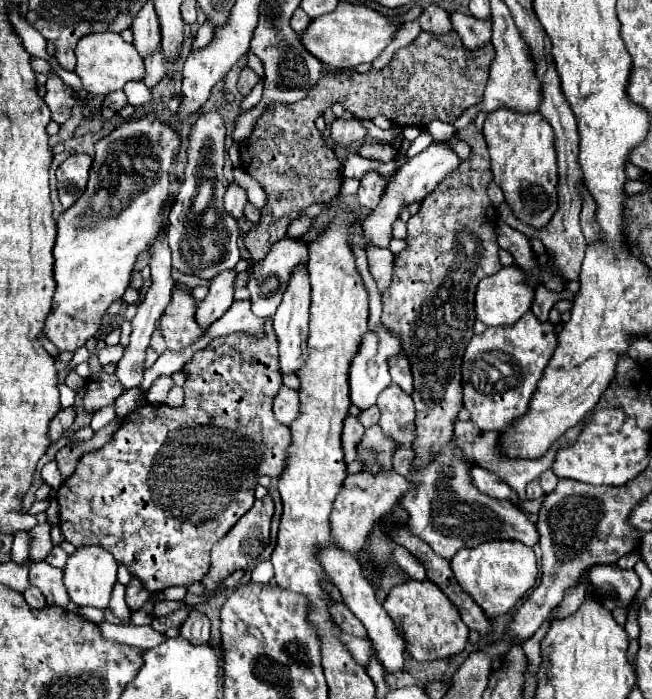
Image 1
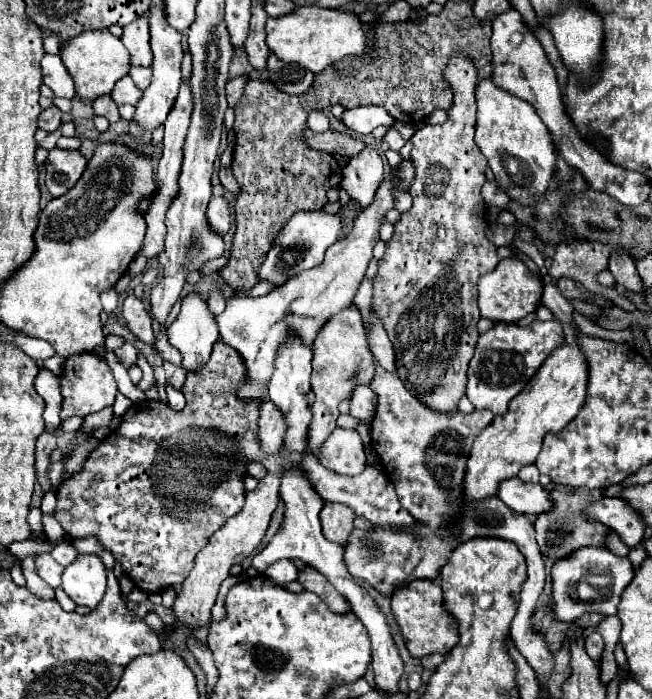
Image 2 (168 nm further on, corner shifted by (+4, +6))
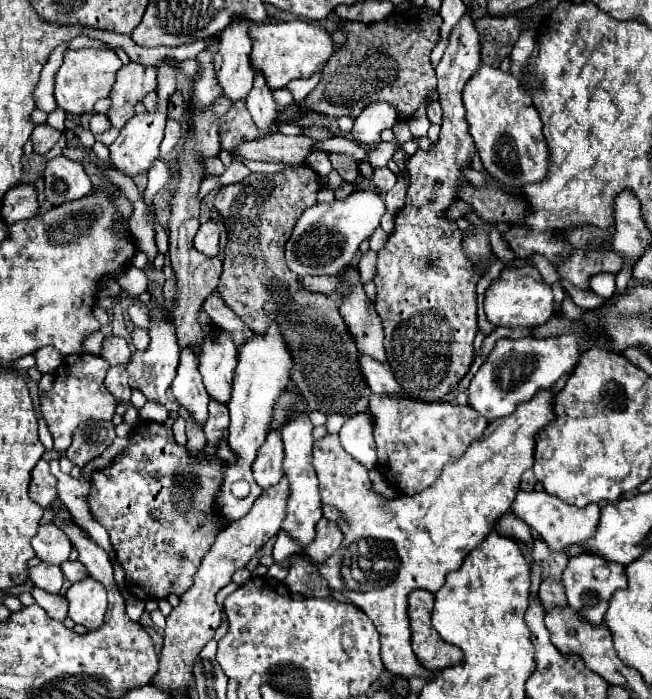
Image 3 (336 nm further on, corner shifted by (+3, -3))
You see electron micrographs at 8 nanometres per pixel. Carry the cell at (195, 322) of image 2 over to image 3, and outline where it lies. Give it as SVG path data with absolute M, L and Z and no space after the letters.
M181 350L181 360L177 376L171 384L171 392L177 398L179 406L183 406L189 412L191 420L197 426L205 426L209 396L197 366L199 366L199 356L195 356L191 350Z

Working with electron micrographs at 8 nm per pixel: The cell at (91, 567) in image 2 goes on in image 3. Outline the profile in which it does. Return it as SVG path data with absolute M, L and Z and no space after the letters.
M85 578L75 582L65 596L69 600L69 618L75 624L83 624L87 630L97 630L103 624L103 616L107 612L107 596L105 588L97 580Z

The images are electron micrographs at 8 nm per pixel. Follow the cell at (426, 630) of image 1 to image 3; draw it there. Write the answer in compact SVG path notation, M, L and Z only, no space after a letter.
M417 590L409 594L409 620L411 620L411 644L415 656L427 670L439 672L461 662L463 654L457 646L441 640L437 630L431 626L433 594Z

